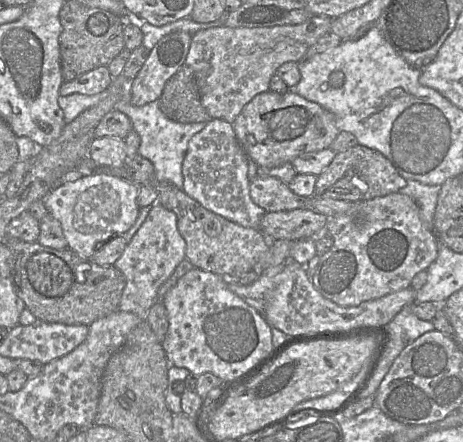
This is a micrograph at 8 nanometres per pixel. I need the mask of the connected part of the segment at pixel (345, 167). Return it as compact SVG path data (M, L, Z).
M357 144L345 151L336 153L328 167L317 176L314 193L325 199L355 202L399 192L406 184L407 180L398 173L390 160L383 154Z

